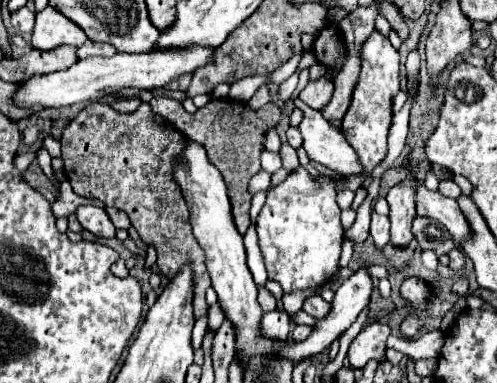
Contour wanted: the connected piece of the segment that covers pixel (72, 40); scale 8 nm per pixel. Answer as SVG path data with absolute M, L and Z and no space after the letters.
M51 6L41 10L35 18L31 46L37 50L53 50L63 44L79 48L85 40L85 32L79 30L79 26L71 24L69 18L63 18L63 14L59 14L57 10L51 10Z

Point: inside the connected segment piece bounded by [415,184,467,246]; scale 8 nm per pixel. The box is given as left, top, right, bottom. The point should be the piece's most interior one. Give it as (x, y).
(427, 203)

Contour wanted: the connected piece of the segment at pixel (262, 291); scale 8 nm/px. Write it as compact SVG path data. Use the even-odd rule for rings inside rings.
M263 286L263 288L259 288L259 304L261 304L261 308L265 310L265 312L269 312L269 310L275 310L277 308L277 300L273 298L273 294Z

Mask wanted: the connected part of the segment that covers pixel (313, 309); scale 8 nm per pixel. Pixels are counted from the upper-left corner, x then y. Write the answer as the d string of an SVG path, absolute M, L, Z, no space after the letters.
M315 294L315 296L311 296L311 298L307 298L305 302L303 302L303 312L307 312L309 316L313 316L313 318L325 318L327 316L327 310L331 308L331 304L327 304L319 294Z

